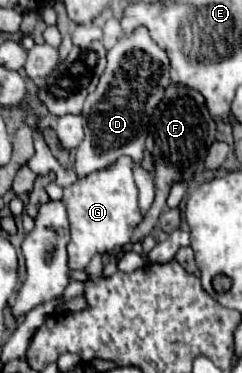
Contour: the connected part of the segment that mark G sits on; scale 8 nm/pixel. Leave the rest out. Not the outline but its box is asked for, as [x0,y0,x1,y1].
[65,156,141,270]

